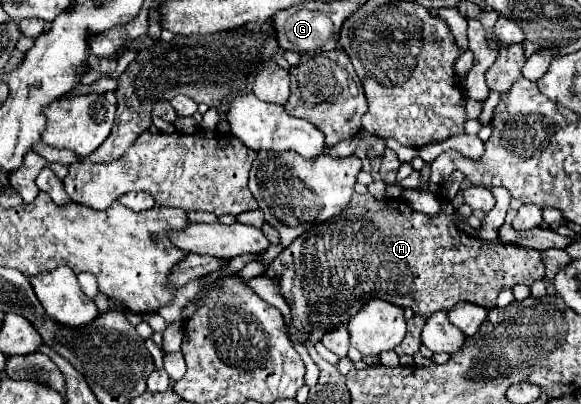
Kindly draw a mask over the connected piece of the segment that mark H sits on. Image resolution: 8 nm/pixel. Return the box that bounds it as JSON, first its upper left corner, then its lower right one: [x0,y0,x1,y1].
[267,194,545,344]

